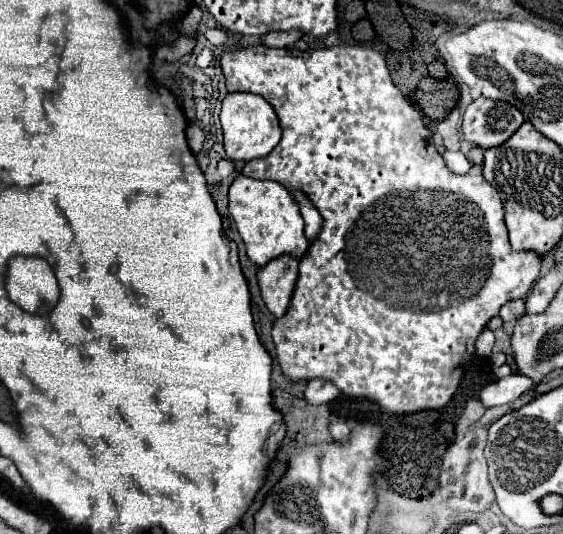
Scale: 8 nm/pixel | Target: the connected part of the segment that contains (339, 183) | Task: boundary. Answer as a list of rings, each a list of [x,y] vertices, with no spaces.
[[[257,45],[257,47],[235,49],[225,53],[221,57],[221,69],[227,81],[227,91],[249,91],[263,95],[275,107],[275,113],[283,129],[283,137],[279,145],[267,157],[247,161],[243,173],[253,179],[275,179],[285,187],[297,187],[311,199],[311,203],[325,219],[319,237],[309,245],[309,251],[301,257],[299,279],[295,285],[289,311],[281,319],[277,319],[273,327],[273,341],[283,373],[293,381],[315,379],[315,377],[331,379],[345,395],[371,399],[379,403],[383,411],[395,415],[445,407],[453,397],[453,393],[457,391],[457,385],[463,375],[463,365],[475,353],[475,341],[479,333],[485,329],[487,321],[499,315],[499,309],[507,301],[523,299],[539,277],[541,259],[537,259],[533,251],[513,251],[509,243],[499,193],[483,179],[481,173],[457,175],[447,169],[443,157],[437,153],[433,145],[431,131],[423,125],[420,112],[393,85],[385,57],[369,45],[337,45],[313,49],[313,51],[269,49]]]

